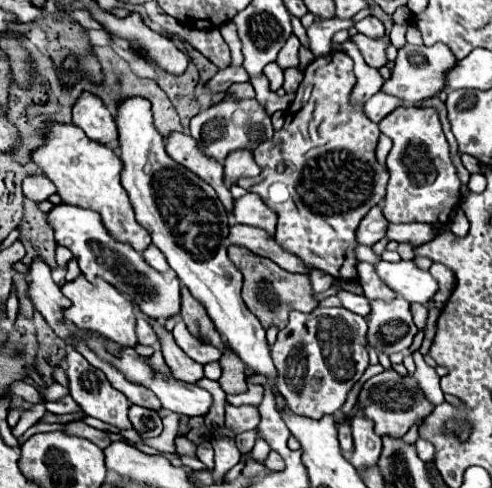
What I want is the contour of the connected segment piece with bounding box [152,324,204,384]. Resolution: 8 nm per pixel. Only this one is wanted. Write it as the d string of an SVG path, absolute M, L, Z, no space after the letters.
M160 324L152 326L154 332L158 334L158 340L162 344L162 354L166 360L166 366L170 368L170 374L174 380L180 380L184 384L196 384L202 376L204 370L198 362L194 362L190 356L186 356L176 344L172 334L166 328L160 328Z

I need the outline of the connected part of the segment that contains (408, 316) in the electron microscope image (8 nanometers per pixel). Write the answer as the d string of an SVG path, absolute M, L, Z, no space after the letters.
M394 298L392 302L374 300L368 316L368 344L378 352L394 354L408 350L418 328L414 326L410 302Z

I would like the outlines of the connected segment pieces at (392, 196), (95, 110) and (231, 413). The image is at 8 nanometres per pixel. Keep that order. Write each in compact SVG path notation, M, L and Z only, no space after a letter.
M400 108L380 122L380 132L394 142L386 158L390 182L382 202L384 218L390 224L426 222L436 228L448 224L462 194L456 166L450 158L450 144L442 132L436 108Z
M84 92L80 100L74 104L72 120L76 126L80 126L86 136L98 144L104 144L112 150L116 150L118 144L118 130L116 122L110 118L108 108L102 104L100 98Z
M226 404L226 428L232 430L234 434L254 430L260 422L260 414L256 406L230 406Z

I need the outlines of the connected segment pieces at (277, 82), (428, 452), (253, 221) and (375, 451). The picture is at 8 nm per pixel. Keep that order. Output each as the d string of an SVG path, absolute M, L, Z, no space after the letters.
M276 62L268 64L268 68L264 68L264 74L268 76L270 80L270 90L276 92L282 88L282 82L284 82L284 72L280 72L280 68L276 68Z
M418 438L416 443L416 451L418 456L425 463L434 462L435 449L434 446L422 438Z
M246 194L240 200L236 200L236 210L234 210L234 222L236 224L248 224L256 228L264 228L266 232L276 230L276 212L266 208L264 200L256 194Z
M358 414L350 422L354 434L354 454L350 462L360 470L362 466L374 466L382 452L382 438L376 436L370 418Z

